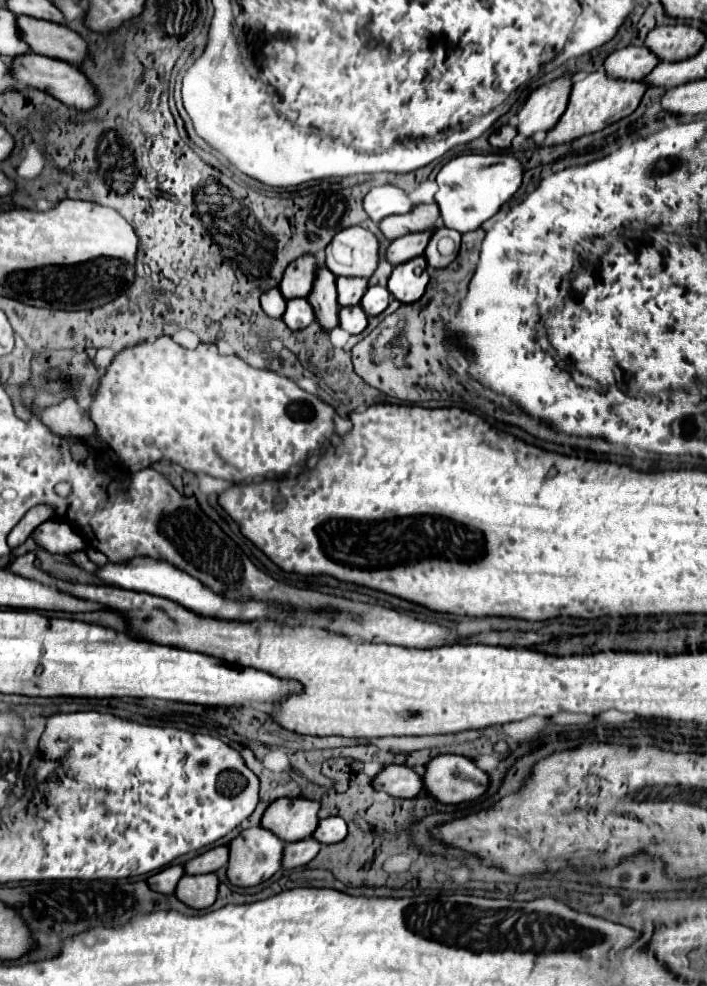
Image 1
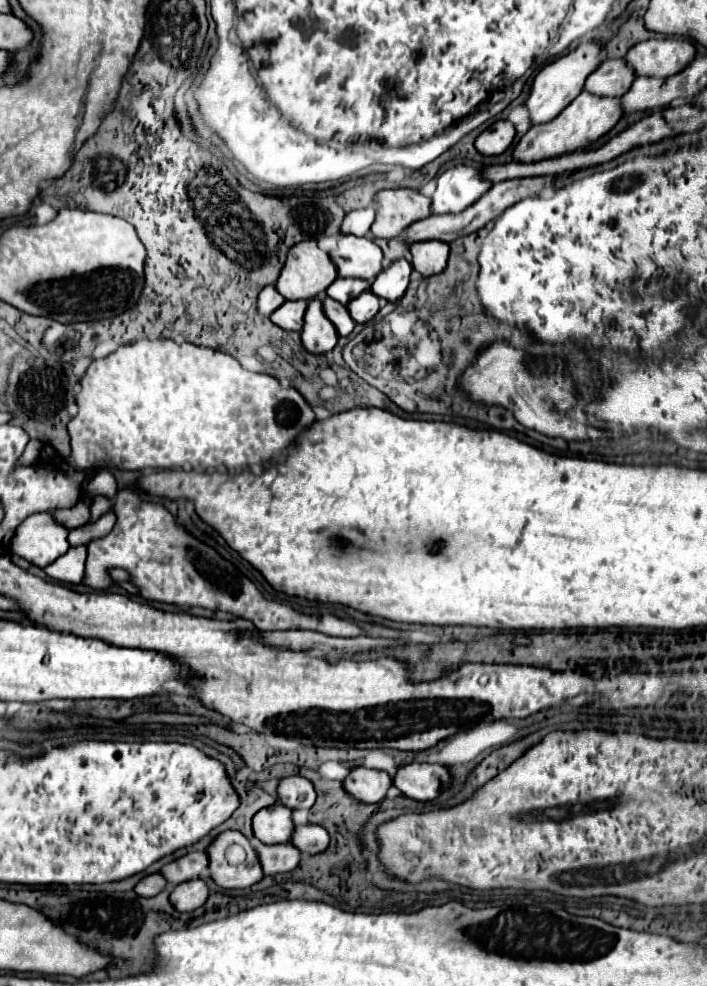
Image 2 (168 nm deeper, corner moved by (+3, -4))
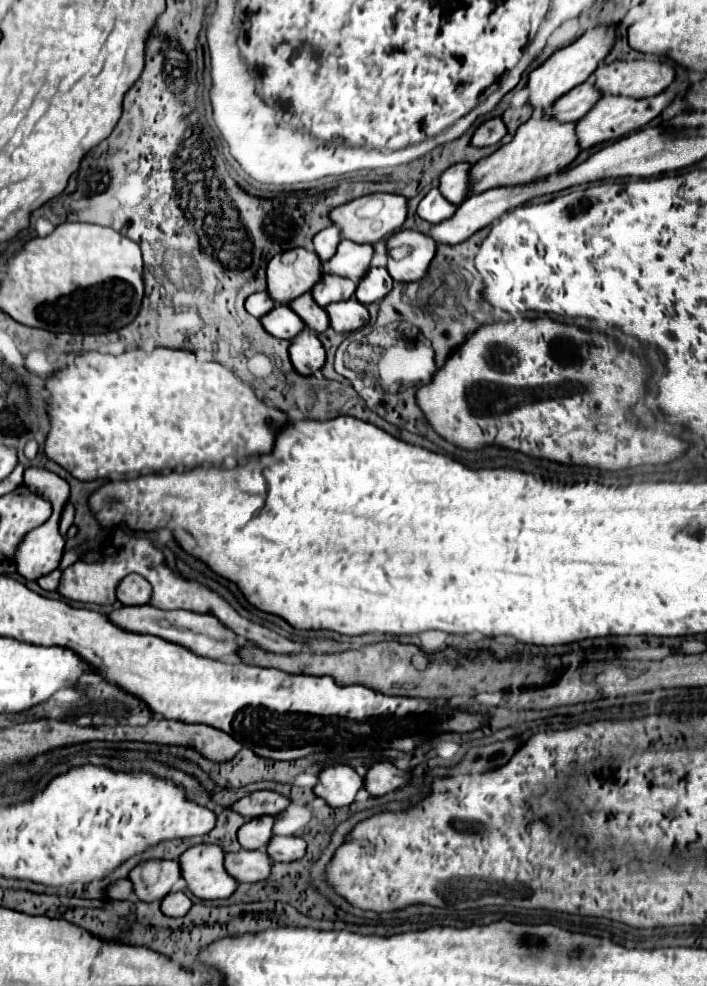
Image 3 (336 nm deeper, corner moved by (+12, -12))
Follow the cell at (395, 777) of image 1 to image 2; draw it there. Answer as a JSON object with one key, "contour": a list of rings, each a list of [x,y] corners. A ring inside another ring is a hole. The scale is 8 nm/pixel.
{"contour":[[[364,767],[352,769],[352,773],[344,781],[346,791],[364,803],[380,803],[386,797],[390,785],[392,779],[386,771],[374,771]]]}

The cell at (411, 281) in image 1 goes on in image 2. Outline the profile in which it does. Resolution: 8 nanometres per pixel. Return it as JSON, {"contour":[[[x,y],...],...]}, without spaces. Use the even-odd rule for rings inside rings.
{"contour":[[[406,259],[394,261],[388,269],[384,269],[376,277],[376,281],[372,285],[372,291],[378,297],[396,303],[398,299],[404,297],[408,285],[410,285],[410,273],[412,273],[412,265]]]}

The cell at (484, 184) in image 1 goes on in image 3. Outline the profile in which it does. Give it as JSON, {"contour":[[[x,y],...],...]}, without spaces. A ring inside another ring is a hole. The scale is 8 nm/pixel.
{"contour":[[[433,187],[433,189],[421,199],[421,203],[419,203],[419,207],[417,207],[417,215],[419,215],[423,221],[431,223],[431,225],[433,225],[433,223],[441,223],[441,221],[453,217],[455,211],[457,211],[457,205],[449,203],[449,201],[439,193],[437,187]]]}

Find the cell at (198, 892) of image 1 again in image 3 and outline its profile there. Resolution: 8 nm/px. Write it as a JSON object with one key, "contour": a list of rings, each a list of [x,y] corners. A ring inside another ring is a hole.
{"contour":[[[169,893],[165,895],[165,899],[161,901],[161,911],[167,917],[183,917],[189,909],[191,909],[191,901],[185,893]]]}

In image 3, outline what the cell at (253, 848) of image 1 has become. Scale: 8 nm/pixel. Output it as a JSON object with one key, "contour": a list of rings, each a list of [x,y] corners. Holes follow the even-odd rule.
{"contour":[[[195,845],[179,857],[179,863],[187,889],[199,899],[227,899],[237,889],[237,881],[223,867],[219,845]]]}

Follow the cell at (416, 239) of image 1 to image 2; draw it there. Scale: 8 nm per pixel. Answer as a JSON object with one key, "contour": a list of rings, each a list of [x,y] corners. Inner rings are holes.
{"contour":[[[524,177],[524,179],[510,179],[510,181],[500,181],[500,183],[494,183],[492,189],[482,195],[482,199],[478,199],[474,205],[470,205],[466,211],[458,213],[458,215],[430,215],[428,219],[422,219],[418,223],[412,223],[406,231],[404,231],[404,243],[410,247],[412,243],[416,241],[428,241],[428,239],[438,239],[438,241],[454,241],[458,237],[464,237],[464,235],[470,235],[478,229],[482,229],[488,221],[496,219],[498,215],[502,215],[502,211],[506,211],[506,207],[512,207],[514,203],[526,199],[526,197],[532,197],[532,195],[538,195],[546,185],[548,181],[552,181],[554,177]]]}

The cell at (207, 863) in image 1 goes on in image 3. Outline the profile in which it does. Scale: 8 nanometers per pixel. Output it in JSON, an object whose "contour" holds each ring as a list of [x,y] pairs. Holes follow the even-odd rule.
{"contour":[[[145,861],[129,873],[129,879],[133,883],[133,895],[147,903],[163,899],[179,877],[181,871],[177,861]],[[143,867],[151,867],[155,871],[147,871],[147,877],[143,877]]]}

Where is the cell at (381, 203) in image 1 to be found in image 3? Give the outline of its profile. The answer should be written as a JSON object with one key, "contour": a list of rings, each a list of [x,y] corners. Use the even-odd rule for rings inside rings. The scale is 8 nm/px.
{"contour":[[[335,225],[319,231],[315,237],[313,237],[313,245],[315,245],[315,253],[319,255],[321,263],[325,263],[329,257],[335,255],[335,249],[341,241],[341,233]]]}

